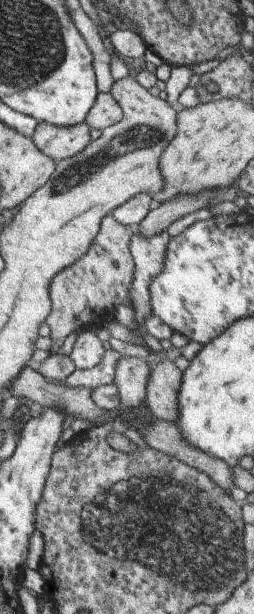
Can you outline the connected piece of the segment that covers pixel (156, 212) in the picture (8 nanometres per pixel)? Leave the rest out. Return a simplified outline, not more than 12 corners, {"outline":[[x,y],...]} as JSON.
{"outline":[[218,190],[152,207],[135,227],[150,240],[183,215],[206,207]]}

